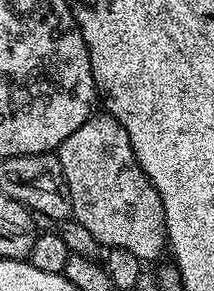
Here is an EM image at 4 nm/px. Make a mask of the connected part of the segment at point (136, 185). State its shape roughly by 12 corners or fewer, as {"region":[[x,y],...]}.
{"region":[[95,112],[56,151],[73,218],[143,263],[164,207],[128,131]]}

